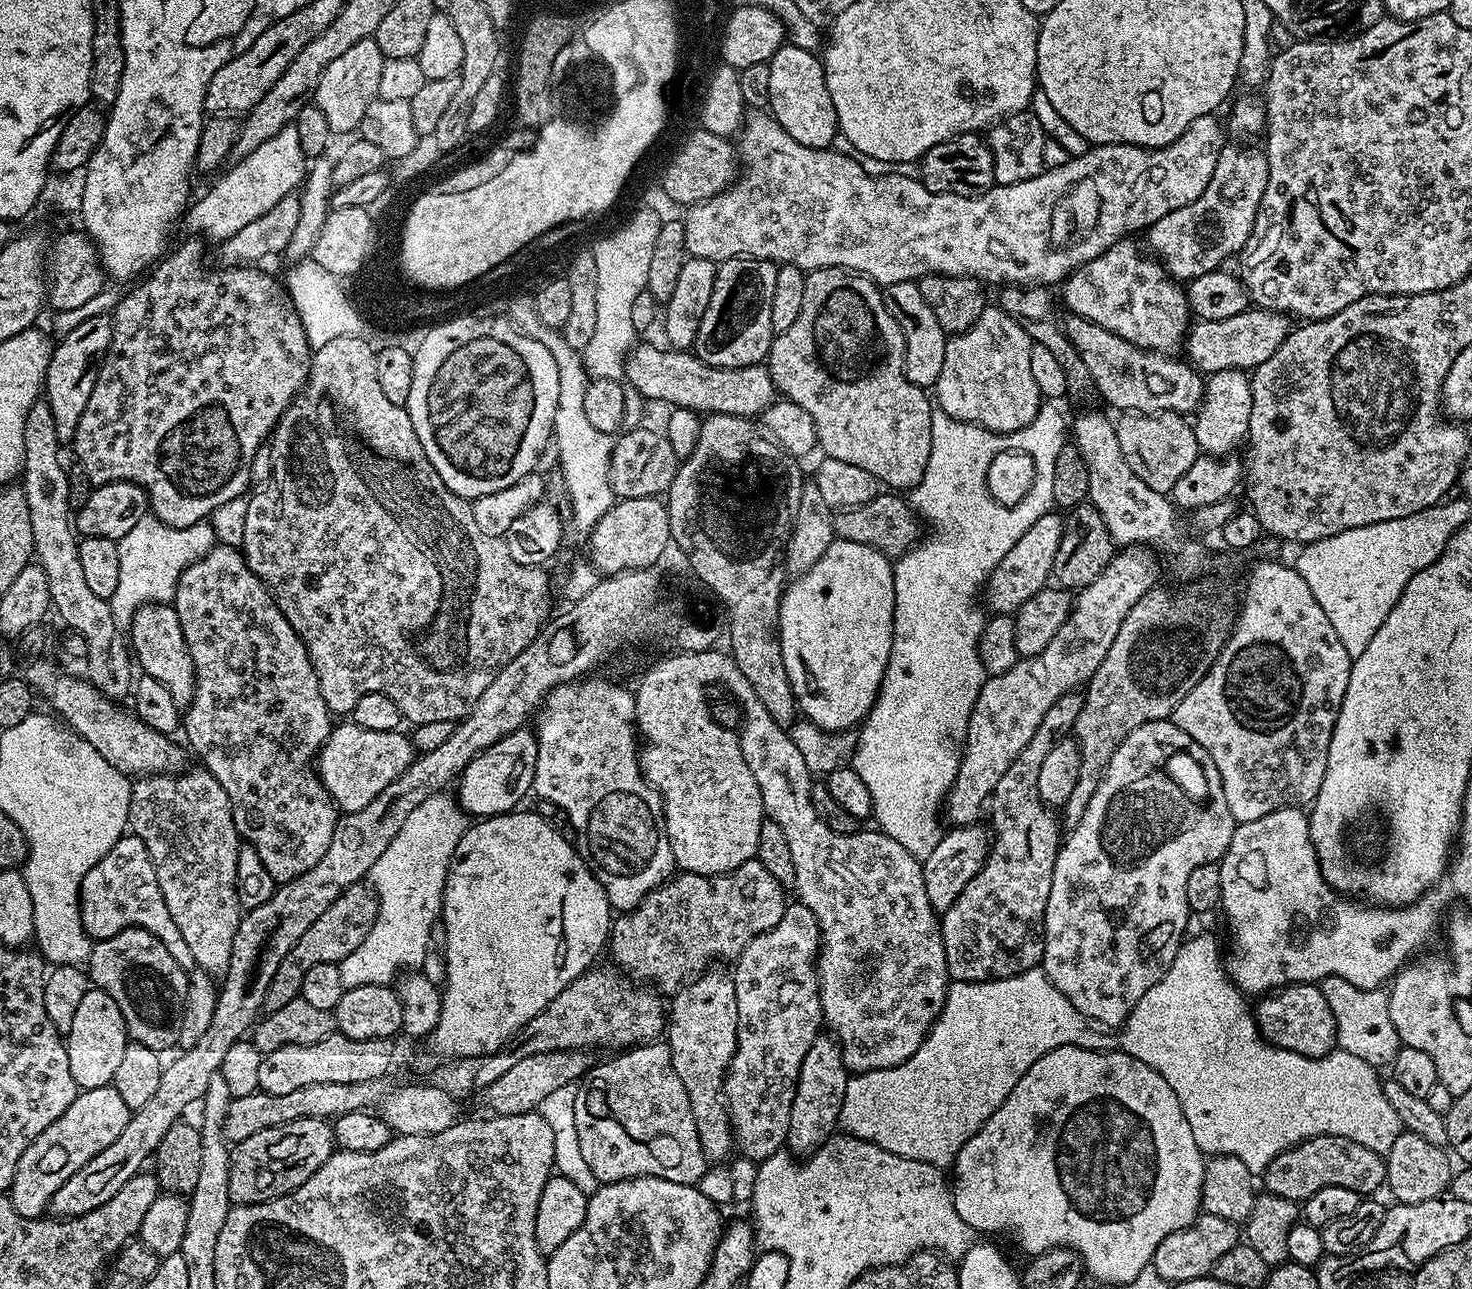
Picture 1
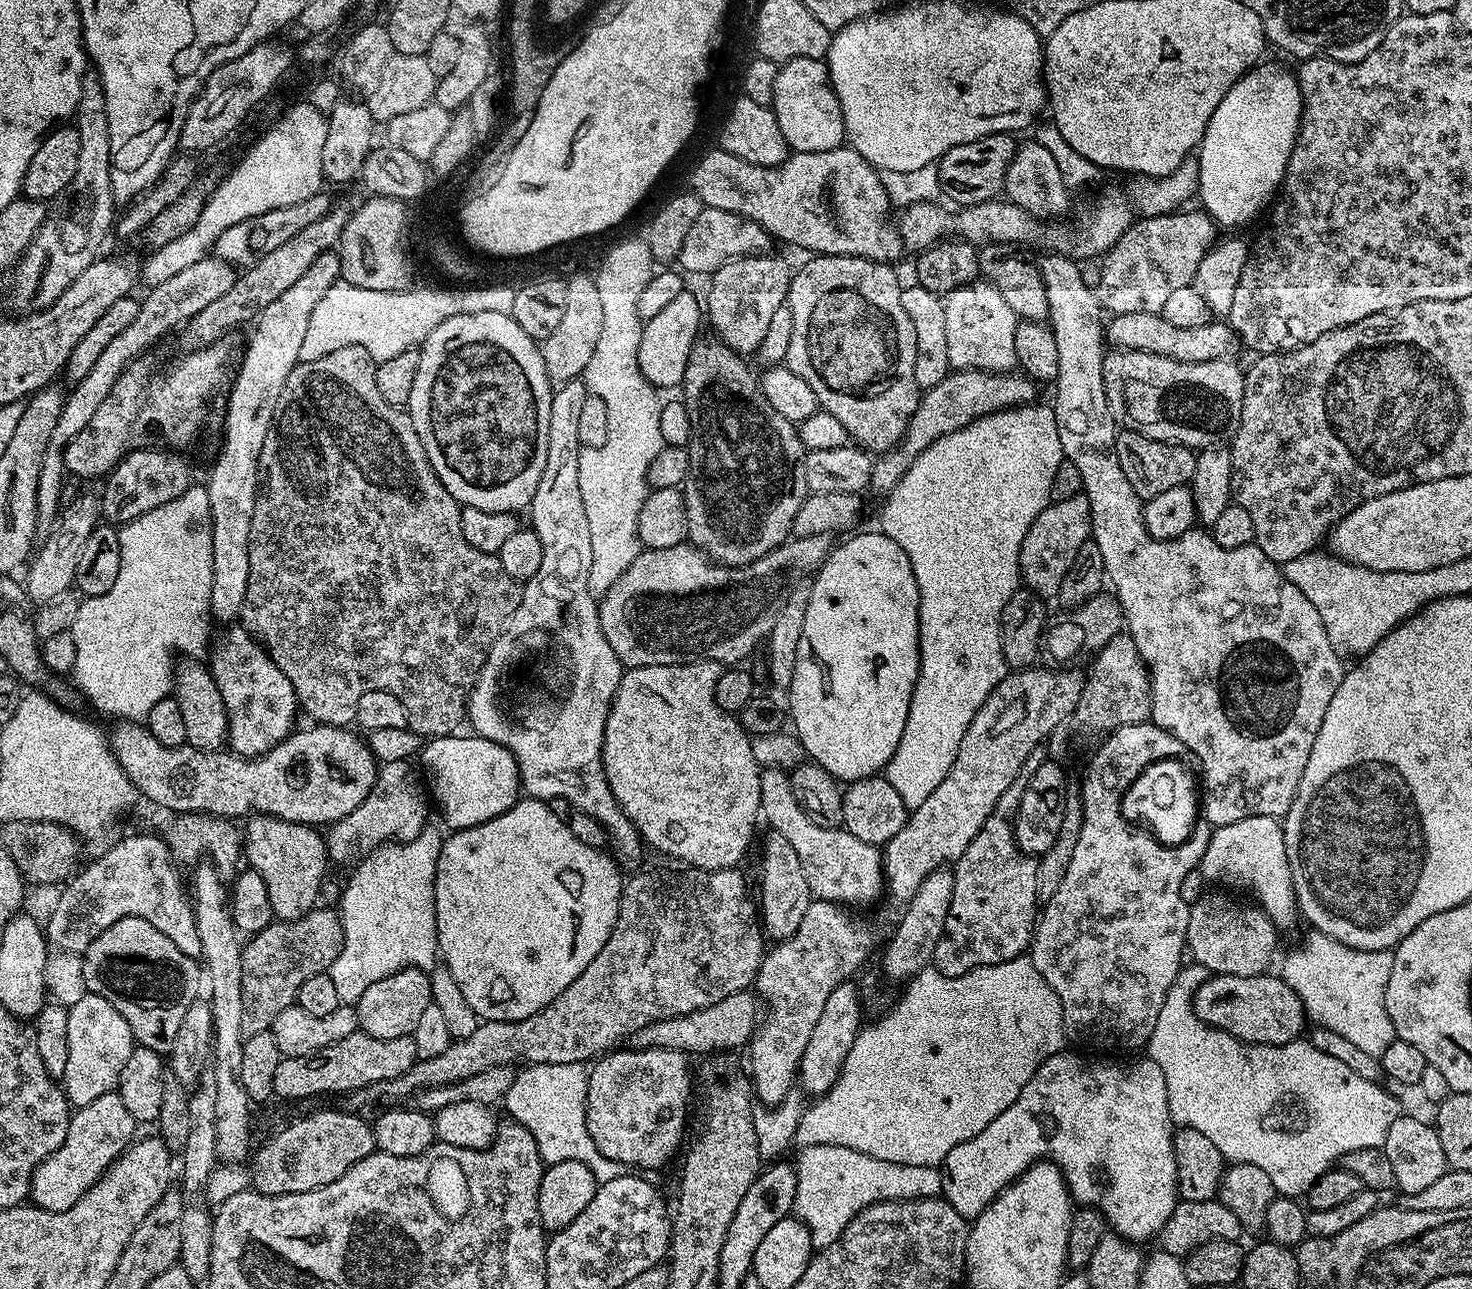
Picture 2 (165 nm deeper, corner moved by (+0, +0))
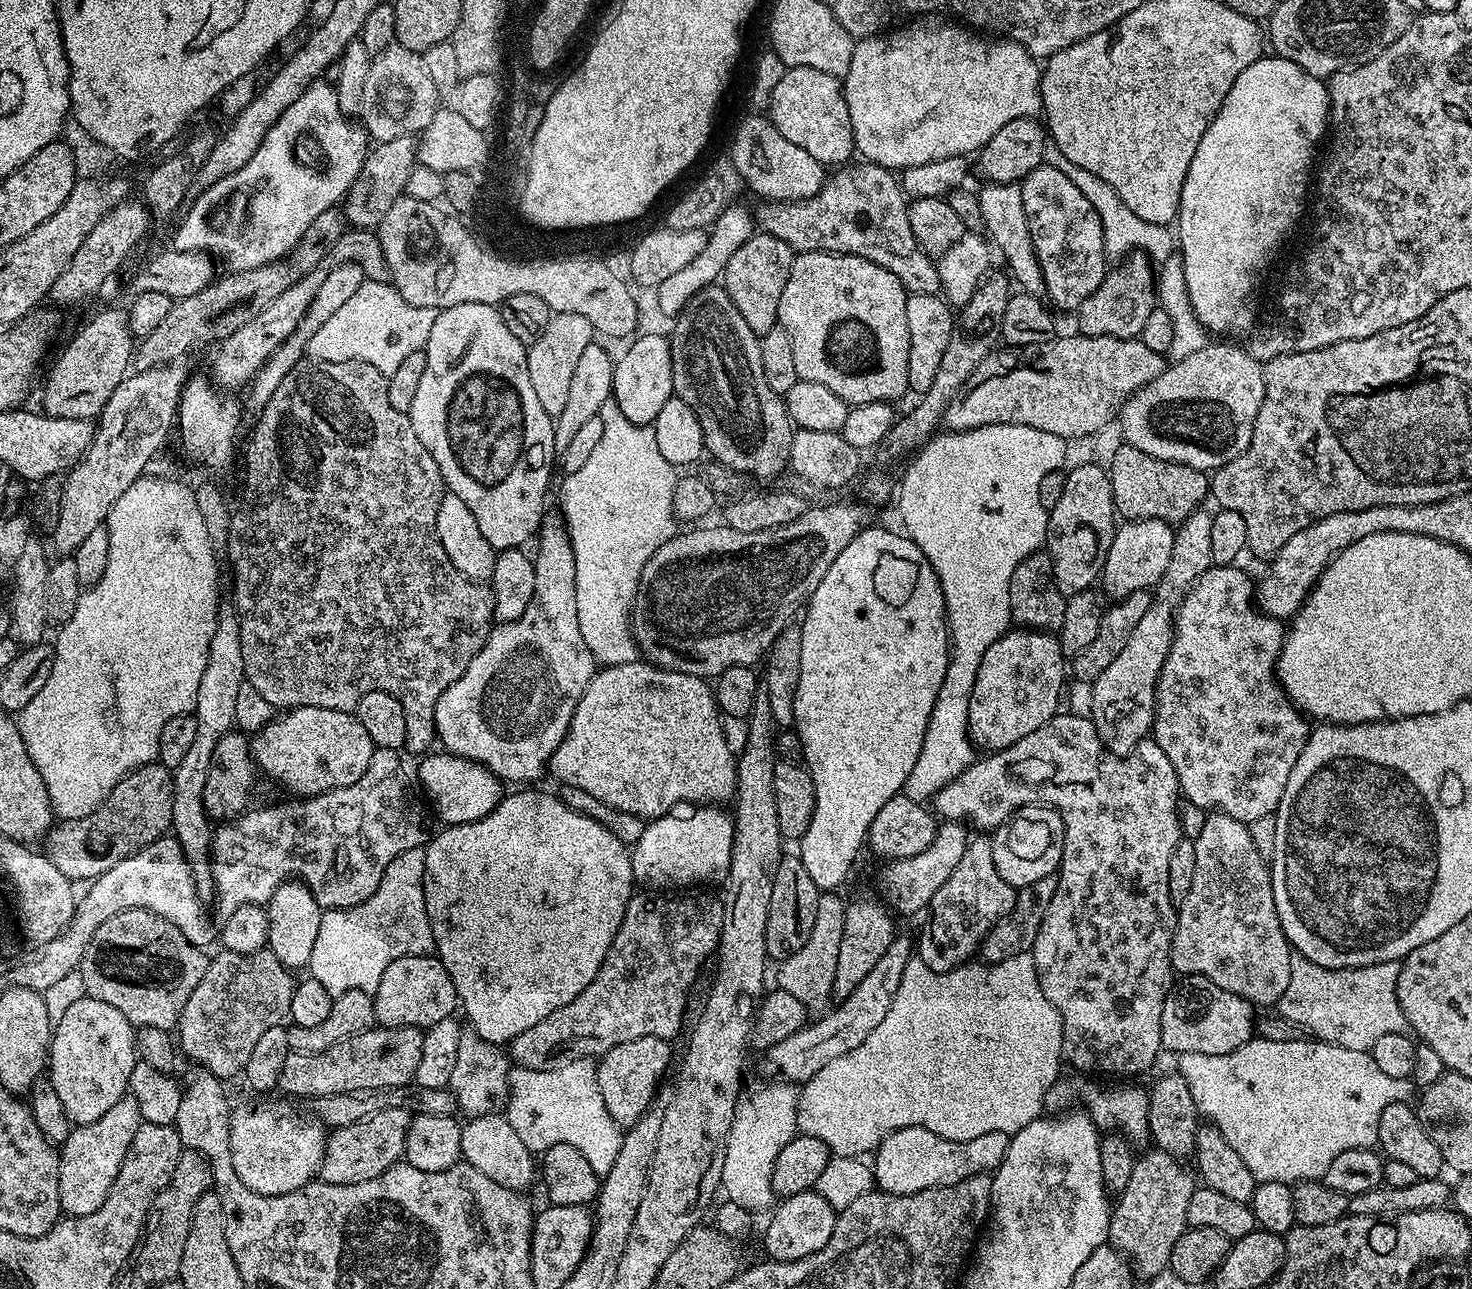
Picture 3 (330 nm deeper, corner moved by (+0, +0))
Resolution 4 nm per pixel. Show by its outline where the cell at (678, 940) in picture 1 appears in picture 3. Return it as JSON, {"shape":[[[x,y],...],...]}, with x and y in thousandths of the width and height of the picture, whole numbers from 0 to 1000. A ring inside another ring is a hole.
{"shape":[[[433,691],[427,701],[423,718],[420,725],[417,725],[413,742],[409,746],[404,762],[401,762],[401,765],[398,765],[398,768],[395,768],[390,777],[385,777],[382,784],[376,784],[376,787],[371,787],[368,793],[360,796],[360,799],[355,799],[355,802],[352,802],[352,805],[349,805],[346,811],[347,825],[350,828],[360,830],[376,830],[391,822],[409,820],[417,811],[423,811],[423,808],[431,808],[431,805],[444,804],[454,808],[459,808],[459,804],[465,794],[467,769],[469,768],[476,750],[483,742],[484,744],[492,715],[492,703],[487,696],[486,698],[484,695],[467,694],[470,694]]]}

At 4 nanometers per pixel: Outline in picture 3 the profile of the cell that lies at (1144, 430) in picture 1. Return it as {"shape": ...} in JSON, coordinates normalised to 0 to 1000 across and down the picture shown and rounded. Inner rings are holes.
{"shape":[[[762,344],[762,348],[755,354],[754,369],[755,370],[755,389],[758,390],[758,396],[764,404],[791,403],[799,408],[808,399],[813,396],[815,391],[822,385],[822,372],[813,363],[803,362],[798,358],[792,358],[789,355],[784,355],[768,344]]]}

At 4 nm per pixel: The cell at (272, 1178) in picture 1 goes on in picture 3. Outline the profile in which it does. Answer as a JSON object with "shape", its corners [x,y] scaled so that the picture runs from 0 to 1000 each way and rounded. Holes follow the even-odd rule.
{"shape":[[[263,860],[251,869],[240,870],[234,875],[225,876],[220,885],[217,915],[221,919],[251,917],[251,914],[257,914],[257,911],[265,908],[265,905],[272,902],[280,867],[281,863],[272,860]]]}

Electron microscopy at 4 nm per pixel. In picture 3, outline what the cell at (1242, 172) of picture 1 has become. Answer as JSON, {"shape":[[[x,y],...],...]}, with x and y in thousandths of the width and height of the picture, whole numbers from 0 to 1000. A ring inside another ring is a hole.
{"shape":[[[772,194],[768,199],[760,202],[756,209],[751,210],[750,218],[746,222],[746,225],[743,225],[743,228],[740,231],[738,231],[738,234],[735,234],[735,237],[730,243],[731,254],[735,260],[755,260],[757,262],[768,263],[774,261],[774,258],[779,253],[779,247],[781,247],[781,244],[787,238],[786,234],[786,212],[783,209],[783,202],[781,201],[778,196]]]}

